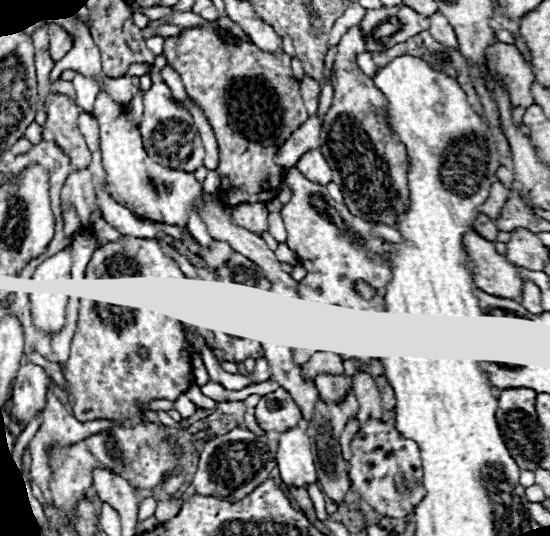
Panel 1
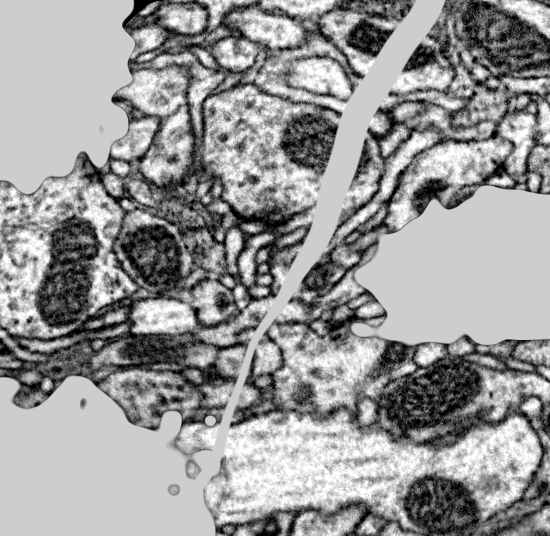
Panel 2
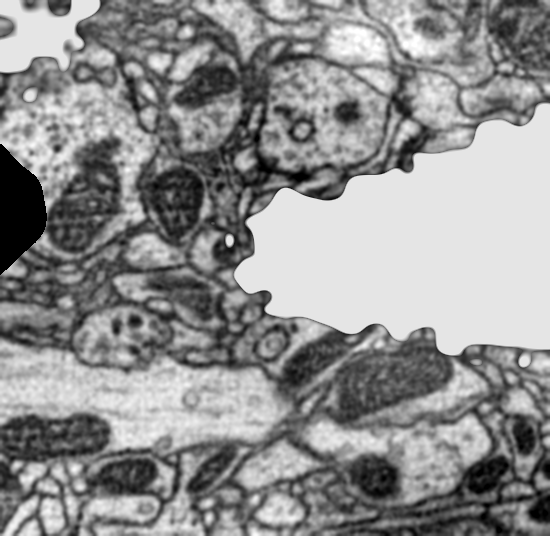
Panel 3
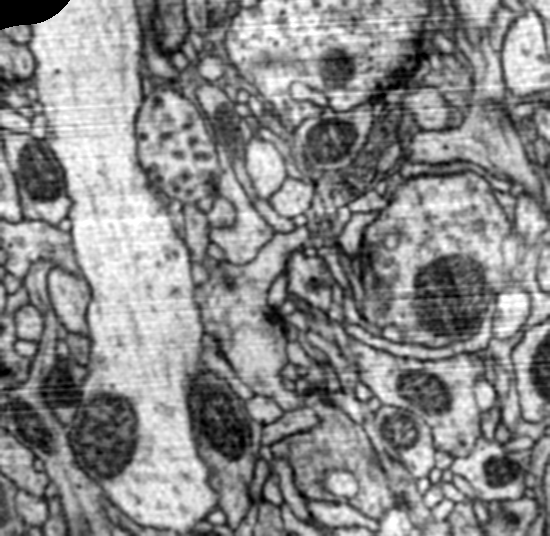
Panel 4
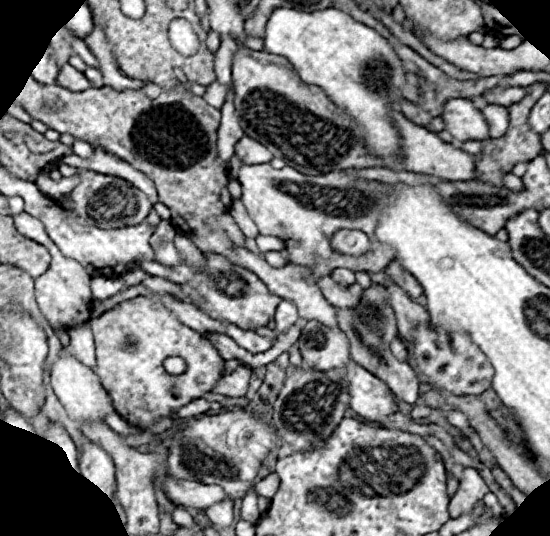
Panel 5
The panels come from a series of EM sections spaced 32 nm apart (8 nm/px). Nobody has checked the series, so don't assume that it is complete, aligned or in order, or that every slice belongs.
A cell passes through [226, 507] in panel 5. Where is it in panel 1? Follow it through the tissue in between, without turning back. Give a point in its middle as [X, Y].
[110, 520]

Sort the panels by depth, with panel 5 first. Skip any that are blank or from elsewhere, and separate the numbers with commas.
5, 3, 1, 2, 4

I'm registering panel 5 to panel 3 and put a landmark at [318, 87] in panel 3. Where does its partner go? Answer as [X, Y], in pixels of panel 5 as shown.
[131, 383]

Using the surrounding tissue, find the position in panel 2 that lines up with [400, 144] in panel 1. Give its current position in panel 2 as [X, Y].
[455, 440]

